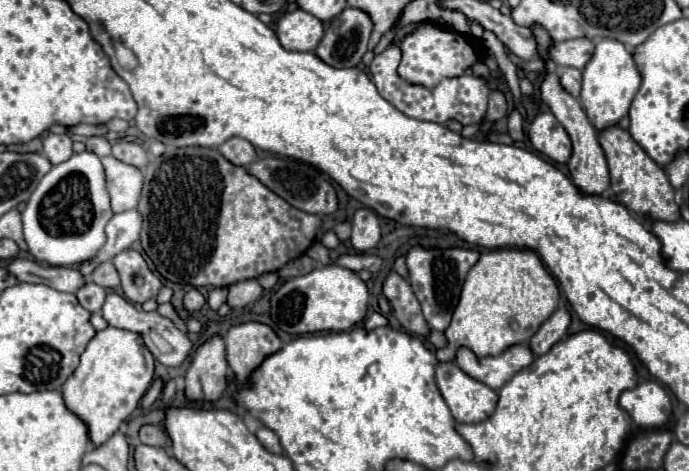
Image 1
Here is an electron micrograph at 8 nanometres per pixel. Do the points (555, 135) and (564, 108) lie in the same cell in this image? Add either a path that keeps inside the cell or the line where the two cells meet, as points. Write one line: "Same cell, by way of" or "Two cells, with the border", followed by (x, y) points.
Two cells, with the border (546, 109), (553, 113), (553, 116), (565, 128), (571, 139), (572, 154), (567, 166)

